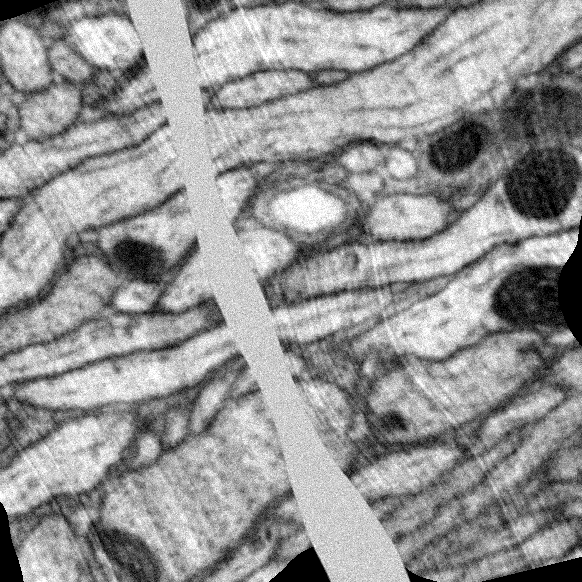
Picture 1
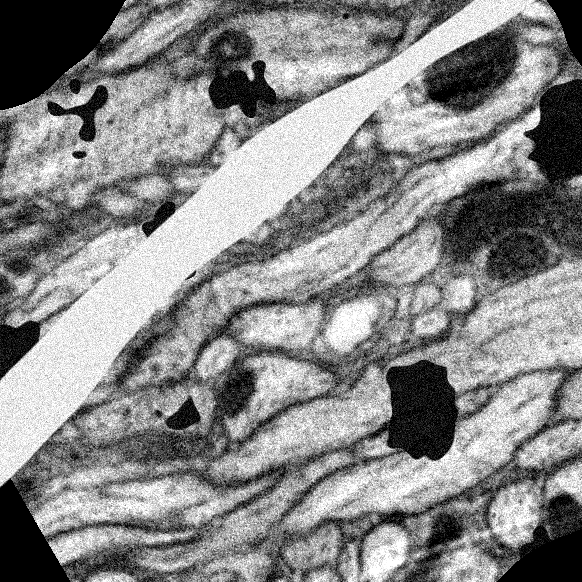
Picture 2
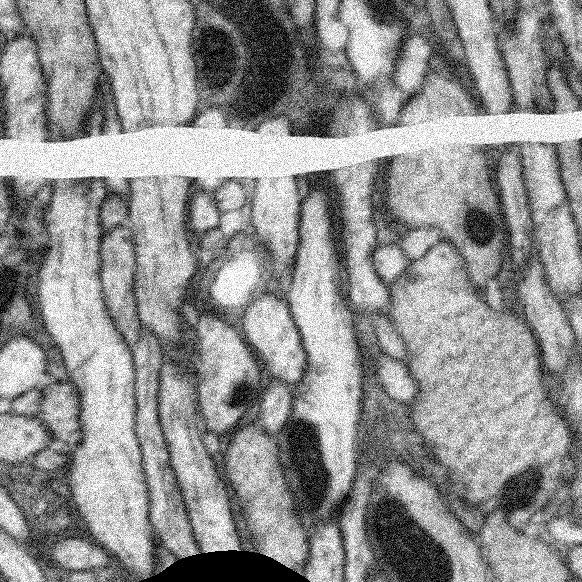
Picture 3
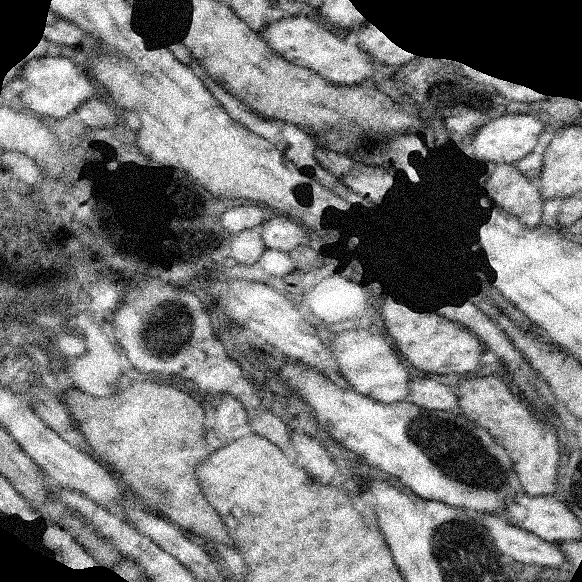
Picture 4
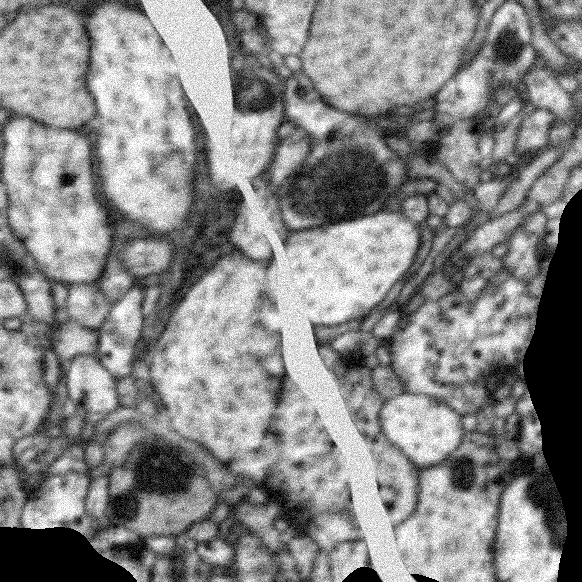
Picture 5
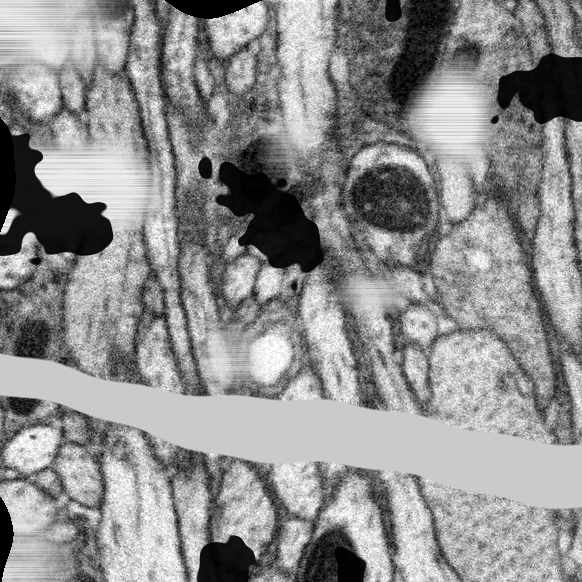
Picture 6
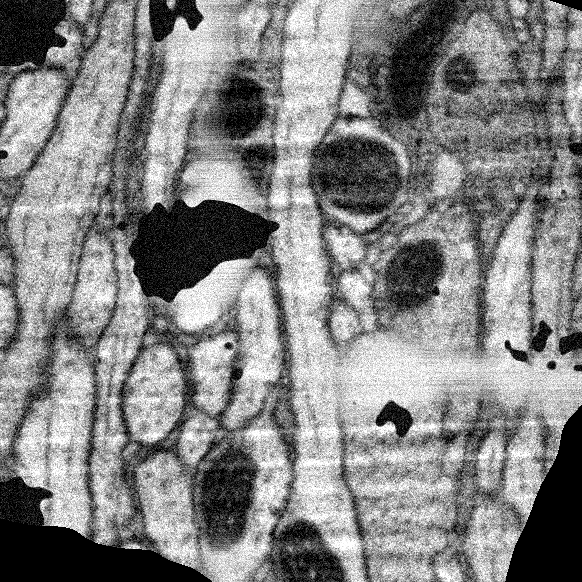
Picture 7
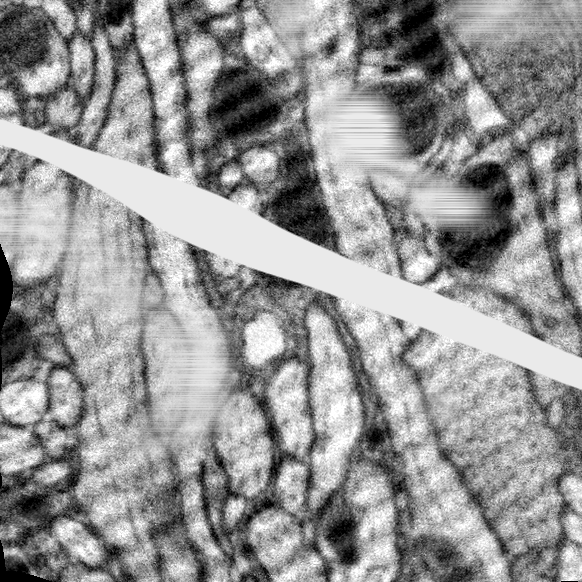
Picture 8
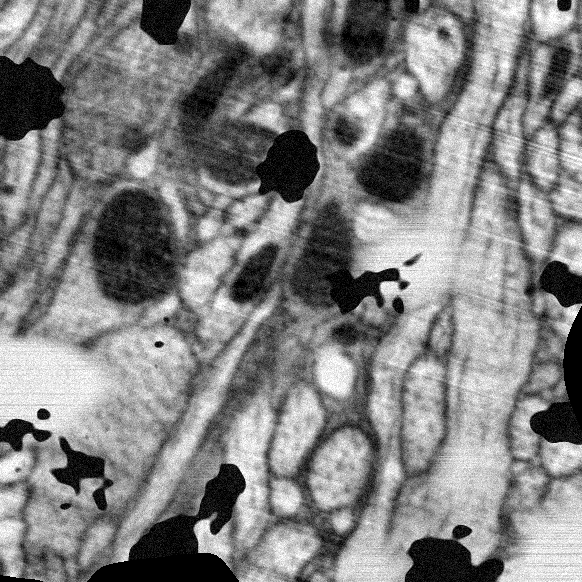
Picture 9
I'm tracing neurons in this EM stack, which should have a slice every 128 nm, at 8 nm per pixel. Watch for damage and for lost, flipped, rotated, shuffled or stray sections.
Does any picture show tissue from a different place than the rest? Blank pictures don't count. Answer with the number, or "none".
5

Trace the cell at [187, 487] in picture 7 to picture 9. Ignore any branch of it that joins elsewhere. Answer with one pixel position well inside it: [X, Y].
[263, 578]

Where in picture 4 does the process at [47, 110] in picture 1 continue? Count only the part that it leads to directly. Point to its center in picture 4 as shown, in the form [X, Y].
[508, 186]

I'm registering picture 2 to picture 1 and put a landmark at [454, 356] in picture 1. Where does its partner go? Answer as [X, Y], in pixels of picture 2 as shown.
[347, 63]

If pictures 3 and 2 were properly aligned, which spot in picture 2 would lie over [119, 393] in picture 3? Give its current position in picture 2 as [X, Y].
[306, 502]

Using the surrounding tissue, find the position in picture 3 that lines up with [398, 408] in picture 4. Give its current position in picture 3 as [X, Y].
[295, 401]

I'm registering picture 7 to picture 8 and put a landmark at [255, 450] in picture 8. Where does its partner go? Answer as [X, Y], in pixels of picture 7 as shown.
[155, 413]

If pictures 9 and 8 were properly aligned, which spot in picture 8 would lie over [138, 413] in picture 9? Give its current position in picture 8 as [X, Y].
[445, 425]

